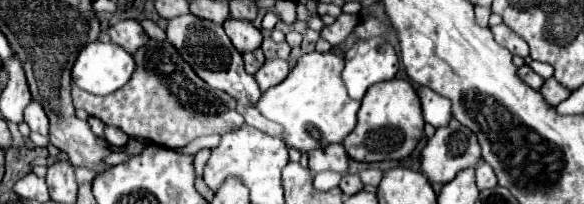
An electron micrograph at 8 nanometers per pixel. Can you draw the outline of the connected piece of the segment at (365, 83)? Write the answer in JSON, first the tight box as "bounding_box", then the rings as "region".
{"bounding_box":[343,38,399,100],"region":[[[383,38],[359,40],[345,52],[343,82],[353,100],[361,100],[369,86],[379,80],[391,80],[399,70],[399,58],[393,46]]]}

